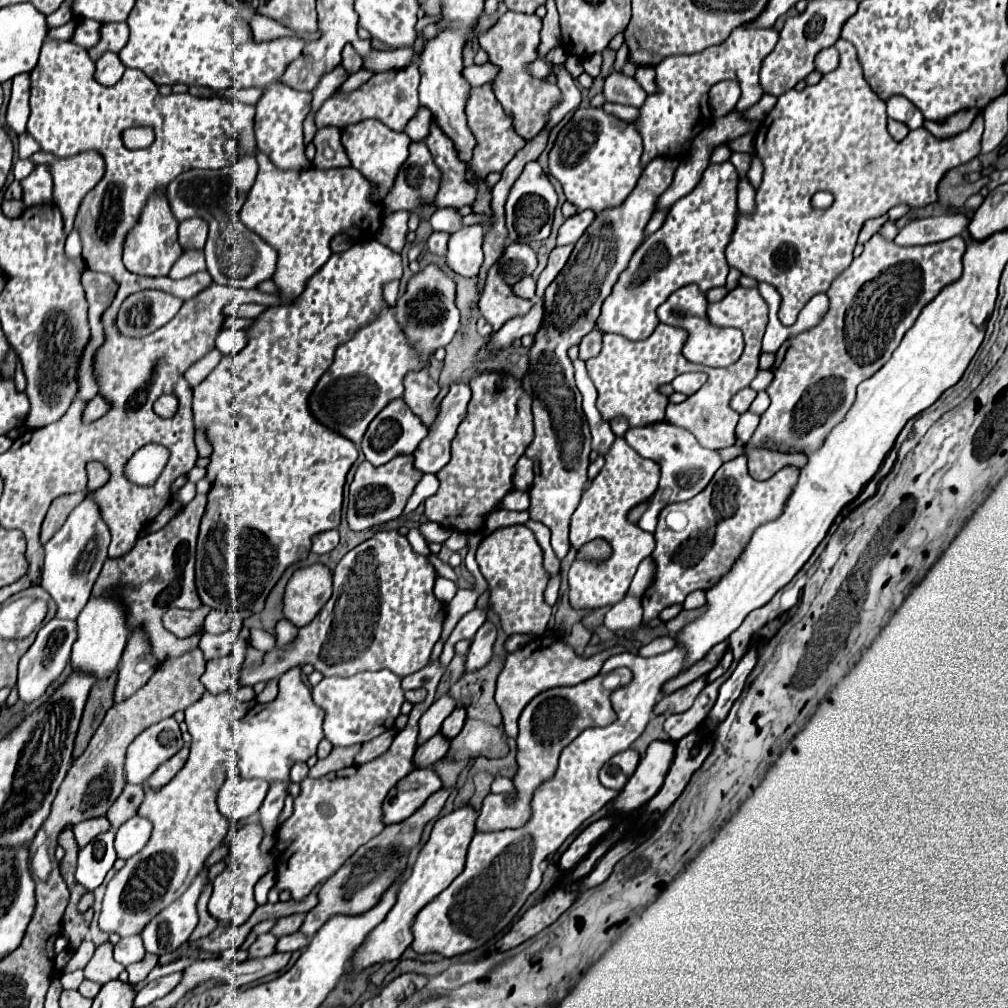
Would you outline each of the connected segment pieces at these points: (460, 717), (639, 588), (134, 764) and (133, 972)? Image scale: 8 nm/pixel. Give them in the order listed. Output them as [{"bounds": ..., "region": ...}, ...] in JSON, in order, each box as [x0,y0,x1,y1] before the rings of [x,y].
[{"bounds":[440,707,466,741],"region":[[[456,707],[456,709],[446,717],[446,721],[442,723],[440,733],[450,741],[456,733],[460,733],[460,729],[462,729],[462,725],[464,725],[464,719],[466,719],[464,709],[462,709],[462,707]]]},{"bounds":[628,557,656,597],"region":[[[646,557],[646,559],[640,563],[640,567],[638,567],[638,571],[636,571],[636,575],[634,575],[628,591],[632,591],[632,595],[640,595],[640,597],[642,597],[644,591],[646,591],[654,581],[656,581],[656,563],[652,563],[652,557]]]},{"bounds":[124,717,182,785],"region":[[[174,717],[150,725],[128,747],[124,763],[126,781],[138,785],[146,783],[164,761],[182,749],[182,745],[182,733]]]},{"bounds":[126,955,158,983],"region":[[[144,955],[144,959],[140,961],[140,963],[132,963],[126,971],[128,971],[128,981],[130,983],[142,983],[146,977],[148,977],[148,973],[156,967],[156,963],[158,963],[158,955]]]}]

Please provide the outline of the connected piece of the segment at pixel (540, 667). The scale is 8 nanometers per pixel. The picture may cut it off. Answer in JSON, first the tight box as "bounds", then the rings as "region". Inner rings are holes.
{"bounds":[496,637,622,737],"region":[[[536,637],[530,641],[526,647],[522,647],[506,656],[504,669],[498,675],[498,685],[496,685],[496,703],[500,707],[500,713],[504,717],[504,729],[508,737],[518,735],[518,717],[522,709],[542,691],[552,689],[552,687],[562,687],[562,685],[578,685],[580,681],[586,681],[594,675],[598,675],[602,663],[616,653],[622,653],[622,647],[616,647],[612,651],[604,651],[598,655],[592,655],[588,659],[576,655],[566,643],[560,639],[550,639],[550,637]]]}

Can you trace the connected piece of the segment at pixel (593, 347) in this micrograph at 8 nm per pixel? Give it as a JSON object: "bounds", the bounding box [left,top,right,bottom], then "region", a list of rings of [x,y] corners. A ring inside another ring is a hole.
{"bounds":[580,331,602,359],"region":[[[592,331],[588,333],[582,343],[580,343],[580,359],[590,359],[590,357],[596,357],[598,351],[602,349],[602,331]]]}

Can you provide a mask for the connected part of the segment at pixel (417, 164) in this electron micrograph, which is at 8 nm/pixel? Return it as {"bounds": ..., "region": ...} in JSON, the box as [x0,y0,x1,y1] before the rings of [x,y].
{"bounds":[384,141,440,211],"region":[[[424,141],[410,143],[410,155],[400,167],[400,175],[396,175],[396,185],[388,191],[388,199],[384,199],[384,207],[390,211],[412,211],[420,201],[434,201],[438,191],[440,171],[432,161],[432,155]]]}

